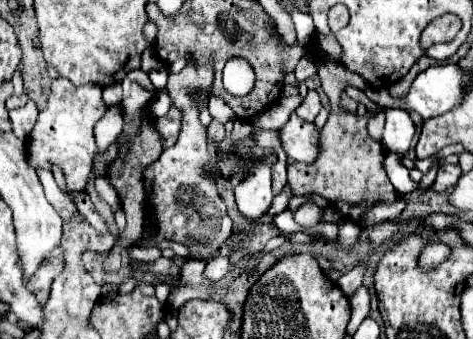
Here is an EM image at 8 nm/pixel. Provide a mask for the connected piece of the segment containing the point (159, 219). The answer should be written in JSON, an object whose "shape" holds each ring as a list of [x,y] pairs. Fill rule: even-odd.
{"shape":[[[187,63],[187,67],[177,73],[169,75],[167,93],[171,101],[183,111],[183,127],[179,141],[161,153],[161,157],[151,163],[143,173],[143,187],[145,187],[145,215],[155,225],[155,237],[151,237],[151,243],[159,243],[163,239],[177,241],[181,245],[187,245],[193,259],[207,261],[219,253],[223,243],[233,233],[233,223],[227,215],[225,203],[217,193],[215,179],[207,175],[207,169],[213,165],[215,155],[207,149],[207,135],[205,127],[199,121],[199,111],[195,103],[191,101],[191,93],[197,89],[205,89],[209,93],[213,81],[213,69],[211,63],[199,65],[199,63]]]}

